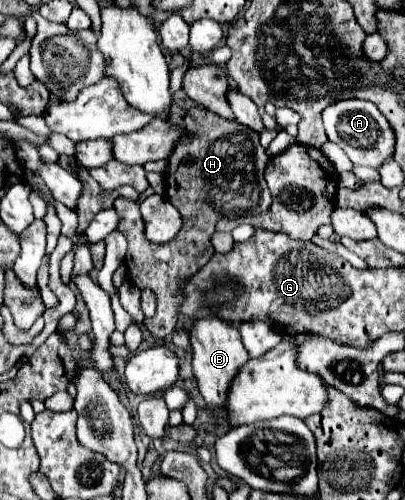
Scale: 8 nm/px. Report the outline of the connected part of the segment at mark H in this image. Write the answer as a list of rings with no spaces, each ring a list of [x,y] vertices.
[[[190,107],[184,125],[188,125],[194,137],[180,141],[180,147],[176,147],[170,157],[166,173],[166,195],[172,205],[180,209],[184,225],[174,241],[168,241],[168,253],[154,253],[158,245],[146,243],[146,247],[128,247],[126,255],[128,277],[140,281],[140,289],[152,289],[156,295],[156,313],[144,319],[144,327],[158,339],[168,337],[176,327],[178,309],[186,297],[184,283],[214,255],[210,235],[214,233],[216,221],[264,213],[272,201],[264,181],[268,155],[260,145],[260,133],[204,107]]]

